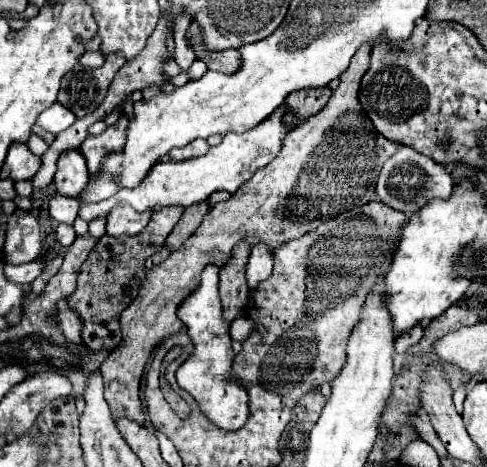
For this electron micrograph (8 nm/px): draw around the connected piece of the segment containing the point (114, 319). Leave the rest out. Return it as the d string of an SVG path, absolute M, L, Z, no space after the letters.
M166 207L160 211L160 215L152 215L146 229L134 239L114 239L110 235L104 235L94 245L88 259L80 267L78 287L68 297L68 307L78 313L84 325L82 341L90 349L116 347L120 343L120 315L138 295L138 289L144 279L144 261L162 249L166 237L180 221L182 213L182 207Z

